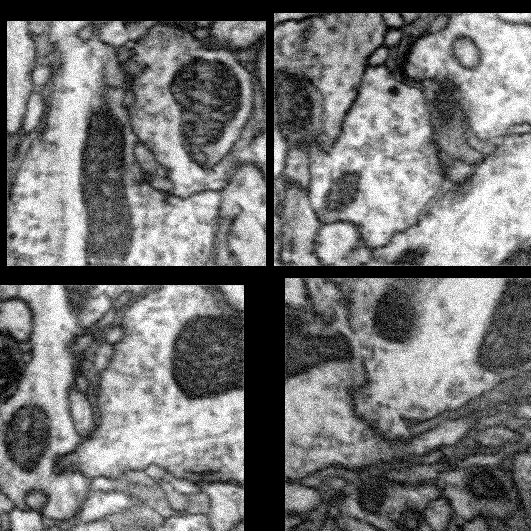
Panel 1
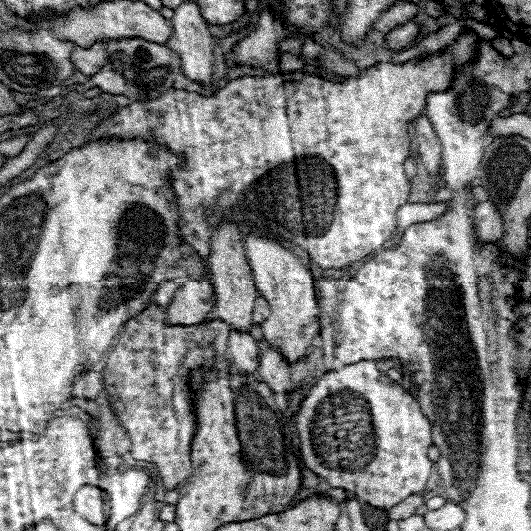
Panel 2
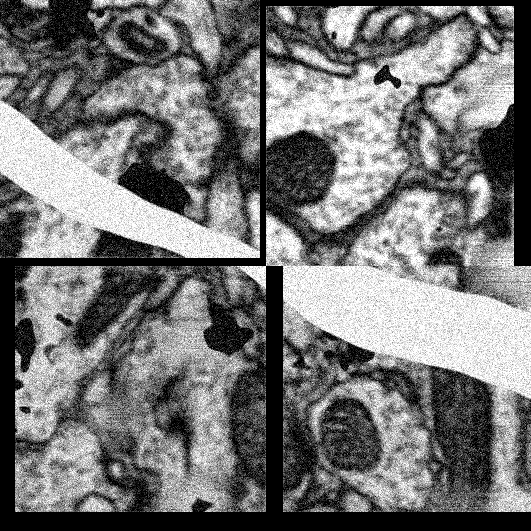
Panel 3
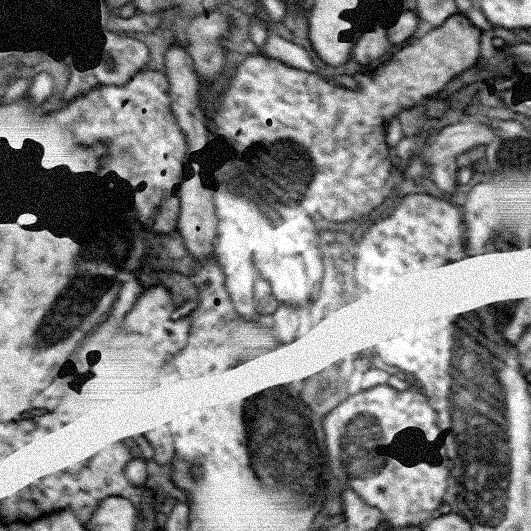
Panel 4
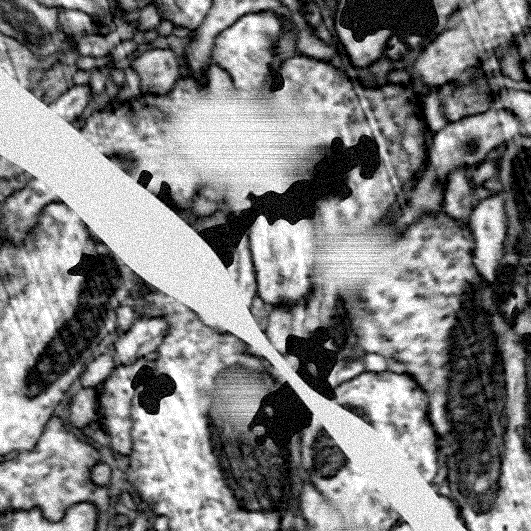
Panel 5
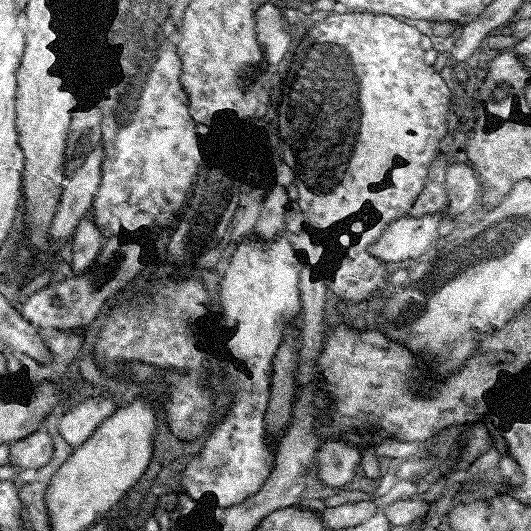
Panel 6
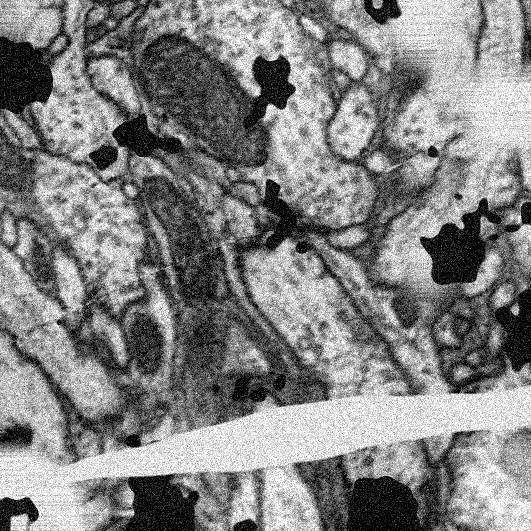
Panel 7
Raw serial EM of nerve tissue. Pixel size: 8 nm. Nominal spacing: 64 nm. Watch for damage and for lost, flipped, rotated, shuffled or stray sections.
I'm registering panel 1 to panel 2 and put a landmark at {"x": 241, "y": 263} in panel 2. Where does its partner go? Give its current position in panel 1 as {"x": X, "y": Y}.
{"x": 316, "y": 294}

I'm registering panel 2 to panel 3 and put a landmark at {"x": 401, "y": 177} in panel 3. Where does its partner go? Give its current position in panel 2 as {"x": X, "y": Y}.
{"x": 404, "y": 207}

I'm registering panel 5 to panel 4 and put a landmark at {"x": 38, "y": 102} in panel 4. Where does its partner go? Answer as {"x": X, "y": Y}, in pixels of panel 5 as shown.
{"x": 86, "y": 101}

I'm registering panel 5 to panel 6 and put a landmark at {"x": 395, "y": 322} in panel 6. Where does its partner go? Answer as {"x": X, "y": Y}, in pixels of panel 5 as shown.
{"x": 107, "y": 271}

